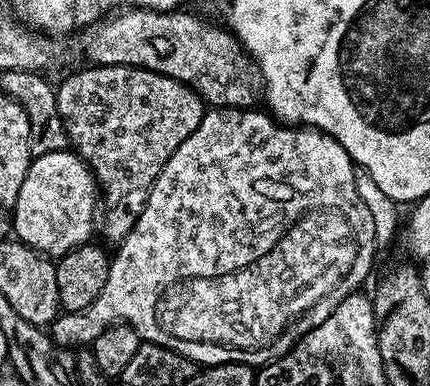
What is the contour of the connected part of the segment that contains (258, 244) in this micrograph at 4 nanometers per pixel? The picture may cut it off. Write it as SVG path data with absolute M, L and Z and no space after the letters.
M210 107L202 114L200 127L192 131L176 147L172 159L160 171L154 186L146 200L146 206L136 219L132 231L117 246L118 254L113 254L110 270L106 276L100 295L88 307L71 313L63 312L54 318L48 332L55 346L74 345L73 347L93 346L94 340L111 325L125 323L138 332L143 342L152 345L163 345L166 349L176 351L200 365L248 365L261 367L283 357L286 350L295 345L299 337L282 337L279 344L268 347L268 351L260 355L246 353L216 353L216 349L200 349L196 343L172 341L160 333L152 323L152 305L160 293L160 289L178 277L220 277L248 271L258 261L268 257L284 239L288 239L294 229L308 219L308 215L324 213L324 209L342 209L352 215L352 223L356 225L356 237L362 241L362 255L352 271L352 281L344 281L342 293L355 292L363 284L370 268L374 265L374 249L376 238L374 224L368 207L364 207L364 199L360 199L360 191L356 187L358 173L352 158L336 139L327 133L309 127L295 127L289 123L279 123L269 112L258 113L257 108L228 109Z

